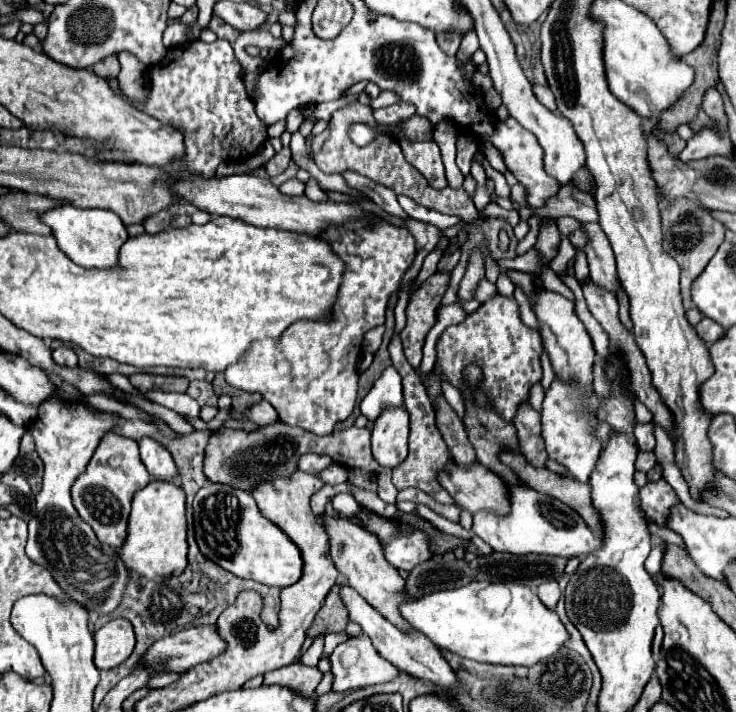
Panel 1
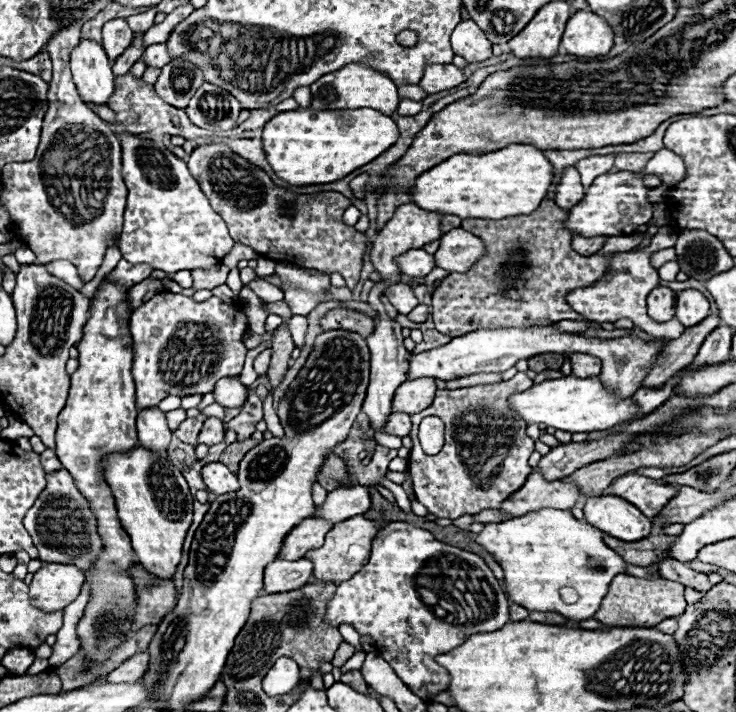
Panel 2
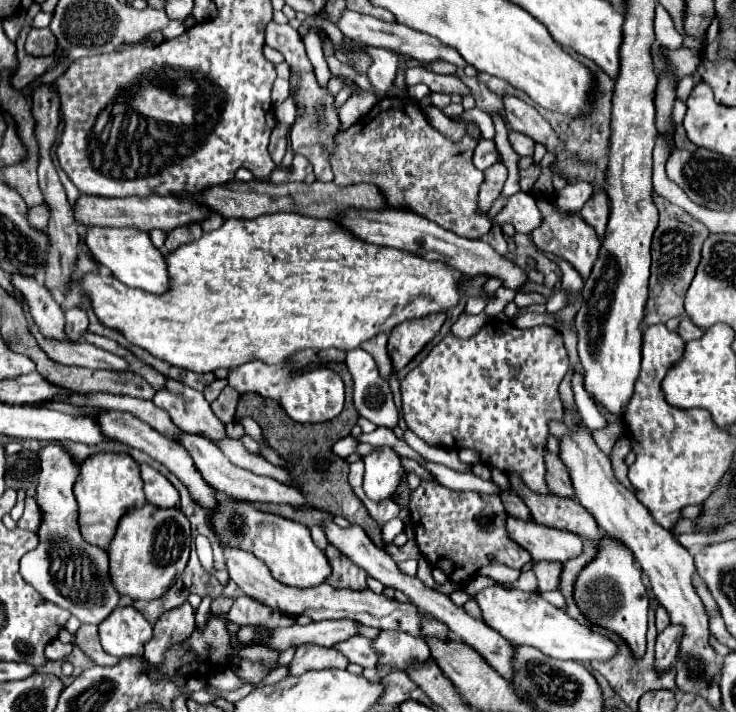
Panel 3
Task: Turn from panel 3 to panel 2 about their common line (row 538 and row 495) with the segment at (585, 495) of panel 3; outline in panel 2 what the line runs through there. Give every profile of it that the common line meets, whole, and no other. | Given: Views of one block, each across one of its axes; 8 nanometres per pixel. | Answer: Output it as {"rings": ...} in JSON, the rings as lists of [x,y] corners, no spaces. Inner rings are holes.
{"rings":[[[626,474],[614,484],[614,496],[632,502],[648,518],[654,518],[676,494],[678,488],[638,474]]]}

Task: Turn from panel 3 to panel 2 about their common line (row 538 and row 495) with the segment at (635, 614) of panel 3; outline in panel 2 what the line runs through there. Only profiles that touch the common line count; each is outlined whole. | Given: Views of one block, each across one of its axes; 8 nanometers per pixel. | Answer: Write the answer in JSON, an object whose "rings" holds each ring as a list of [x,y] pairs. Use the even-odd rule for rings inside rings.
{"rings":[[[610,494],[588,498],[584,506],[584,518],[604,534],[624,542],[646,538],[652,528],[652,520],[646,518],[636,506],[632,506],[624,498],[616,498]]]}

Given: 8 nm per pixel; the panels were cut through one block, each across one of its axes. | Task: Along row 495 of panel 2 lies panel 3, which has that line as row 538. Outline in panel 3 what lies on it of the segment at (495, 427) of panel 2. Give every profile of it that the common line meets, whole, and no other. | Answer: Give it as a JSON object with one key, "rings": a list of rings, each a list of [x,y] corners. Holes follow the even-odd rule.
{"rings":[[[420,482],[410,498],[410,520],[414,522],[416,544],[430,566],[444,570],[450,582],[464,588],[480,568],[488,564],[504,564],[508,568],[522,568],[532,560],[528,550],[508,538],[506,520],[508,514],[498,496],[486,496],[476,492],[454,492],[446,486]],[[492,554],[494,560],[486,556]]]}

